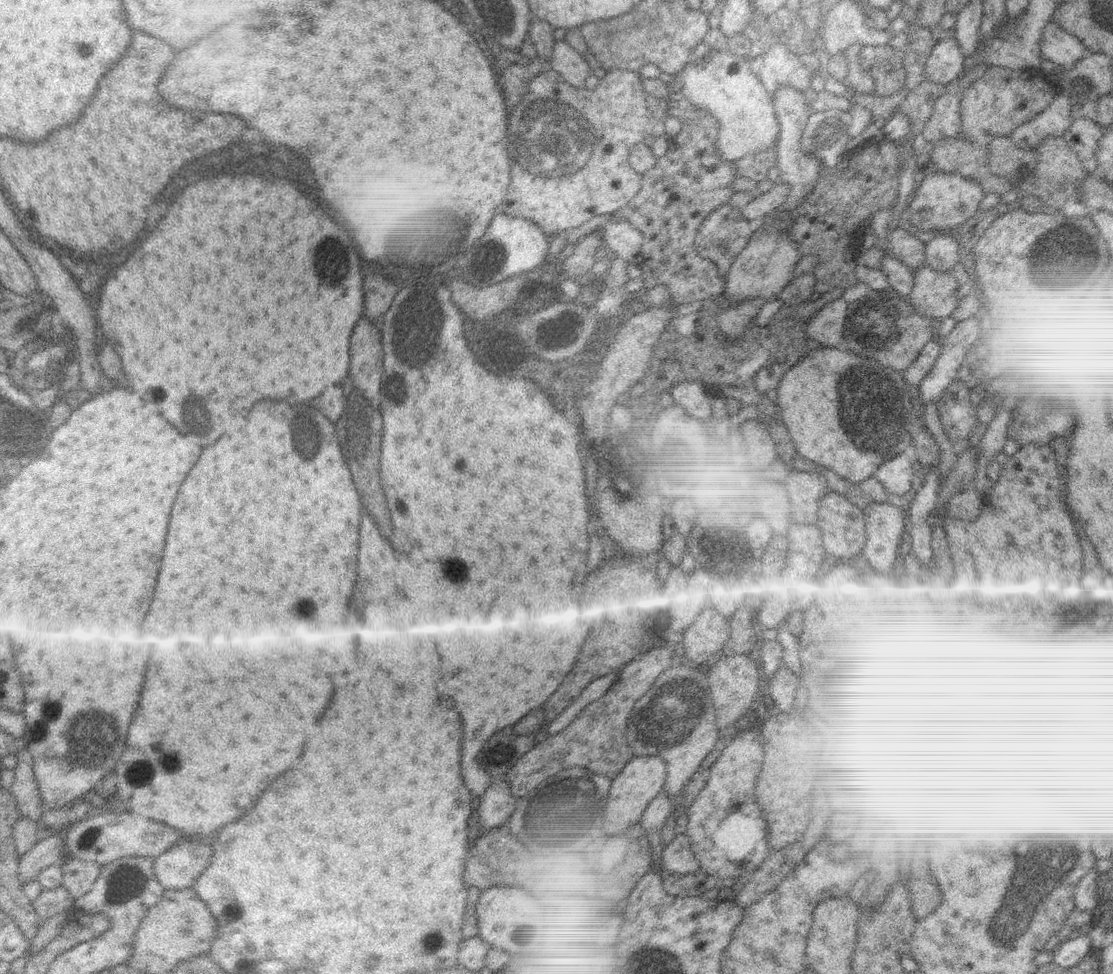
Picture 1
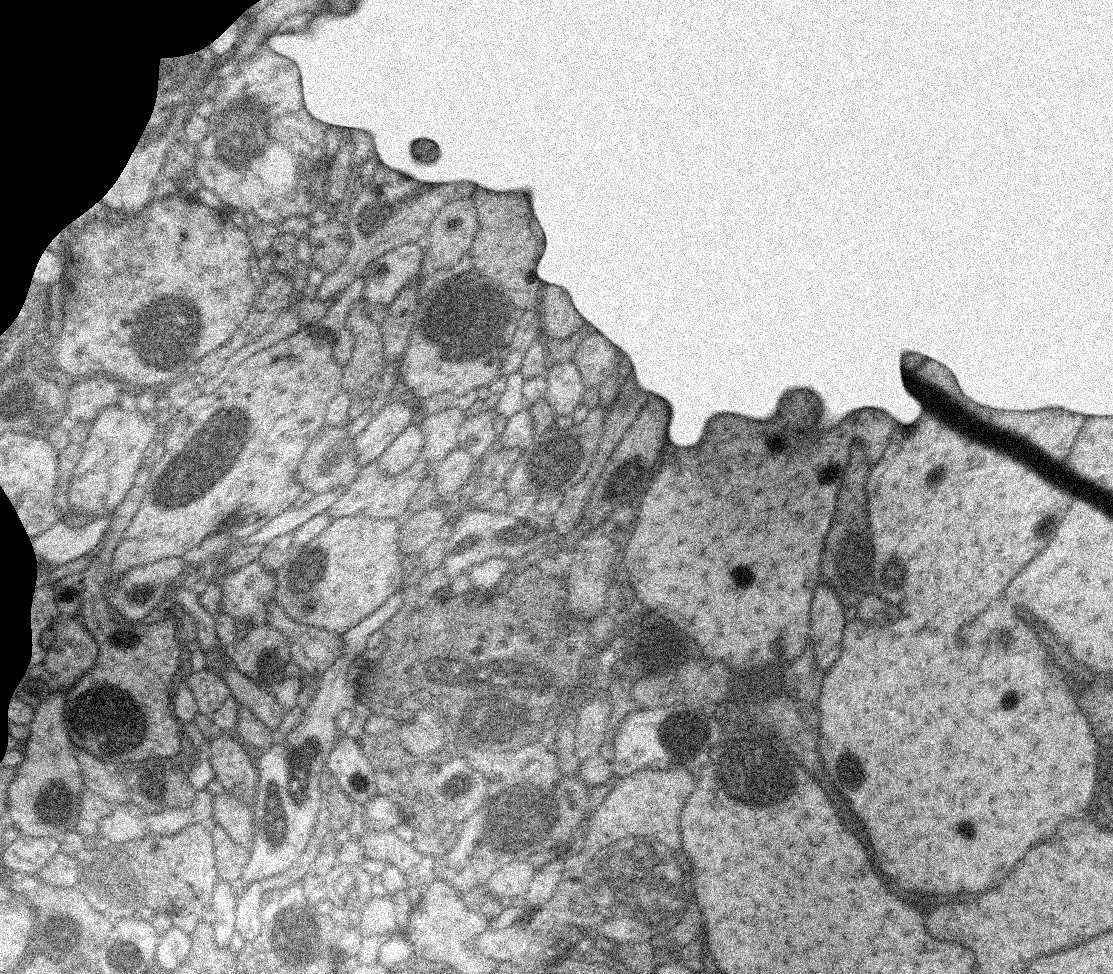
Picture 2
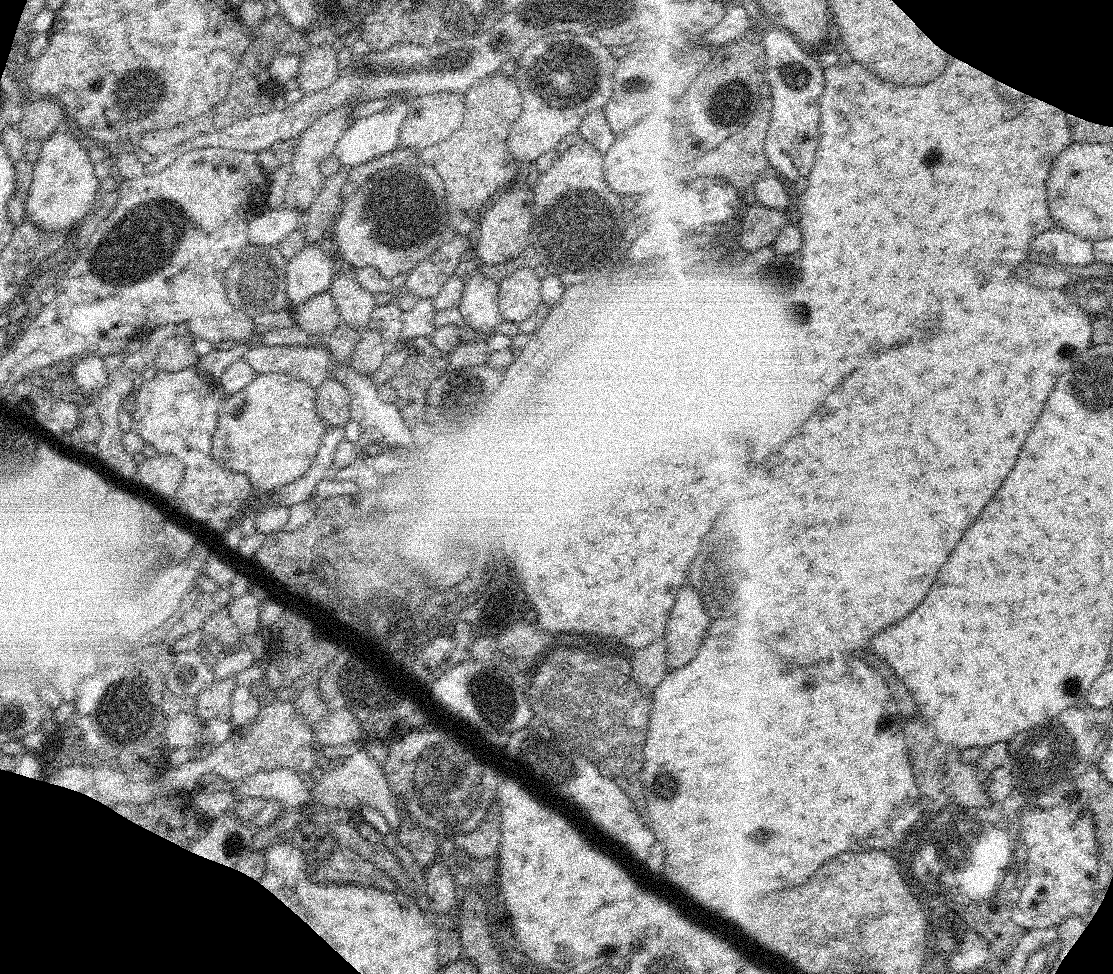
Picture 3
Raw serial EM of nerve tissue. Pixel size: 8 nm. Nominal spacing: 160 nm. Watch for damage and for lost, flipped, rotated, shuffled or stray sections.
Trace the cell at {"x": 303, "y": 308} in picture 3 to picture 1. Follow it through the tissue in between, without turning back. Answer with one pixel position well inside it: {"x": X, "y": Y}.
{"x": 842, "y": 528}

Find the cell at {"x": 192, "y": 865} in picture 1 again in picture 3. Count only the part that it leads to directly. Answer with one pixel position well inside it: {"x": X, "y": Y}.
{"x": 1067, "y": 247}

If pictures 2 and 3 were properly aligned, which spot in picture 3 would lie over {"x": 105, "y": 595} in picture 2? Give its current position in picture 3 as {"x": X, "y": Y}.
{"x": 22, "y": 355}

